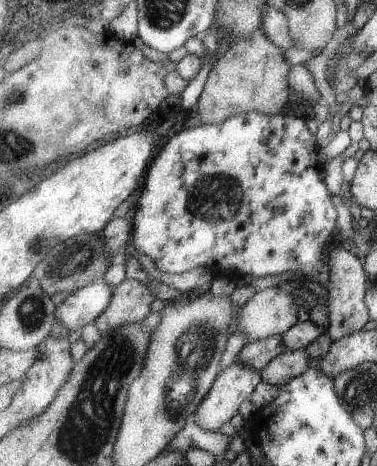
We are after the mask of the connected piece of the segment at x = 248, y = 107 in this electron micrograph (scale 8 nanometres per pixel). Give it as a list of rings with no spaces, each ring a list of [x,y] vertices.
[[[262,26],[252,32],[249,38],[241,38],[229,46],[222,57],[213,64],[208,82],[198,103],[198,115],[200,115],[198,123],[220,124],[230,117],[249,112],[259,112],[265,115],[281,114],[290,97],[289,76],[294,67],[284,57],[285,47],[274,44]]]

